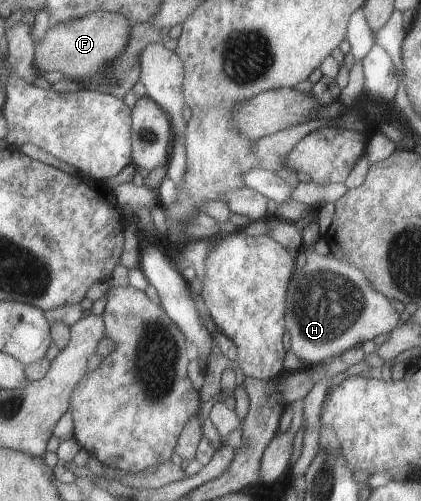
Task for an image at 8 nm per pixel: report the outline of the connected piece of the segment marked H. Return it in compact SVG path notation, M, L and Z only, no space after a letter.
M315 245L306 246L306 265L302 269L297 268L288 283L286 292L286 327L290 333L291 345L288 351L292 351L301 361L308 361L309 367L318 363L330 362L334 357L343 355L346 349L360 346L367 340L374 339L380 334L391 332L400 323L399 314L387 297L374 289L374 285L366 279L366 275L340 259L336 259L332 253L328 255L318 254L313 251Z

